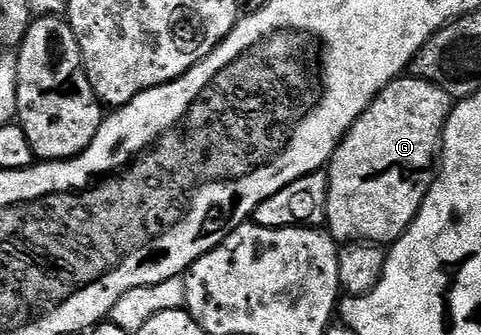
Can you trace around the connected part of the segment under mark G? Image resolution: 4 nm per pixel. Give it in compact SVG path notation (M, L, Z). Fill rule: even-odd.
M411 75L397 77L370 102L326 166L328 198L324 204L324 217L328 221L327 232L337 242L375 243L384 247L395 243L406 232L432 186L434 173L428 168L437 164L444 124L453 104L454 98L442 91L442 87Z

